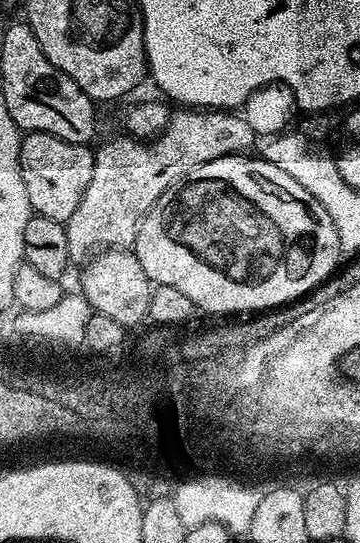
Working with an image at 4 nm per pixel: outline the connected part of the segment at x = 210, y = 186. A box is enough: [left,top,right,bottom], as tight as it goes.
[134,155,342,315]

